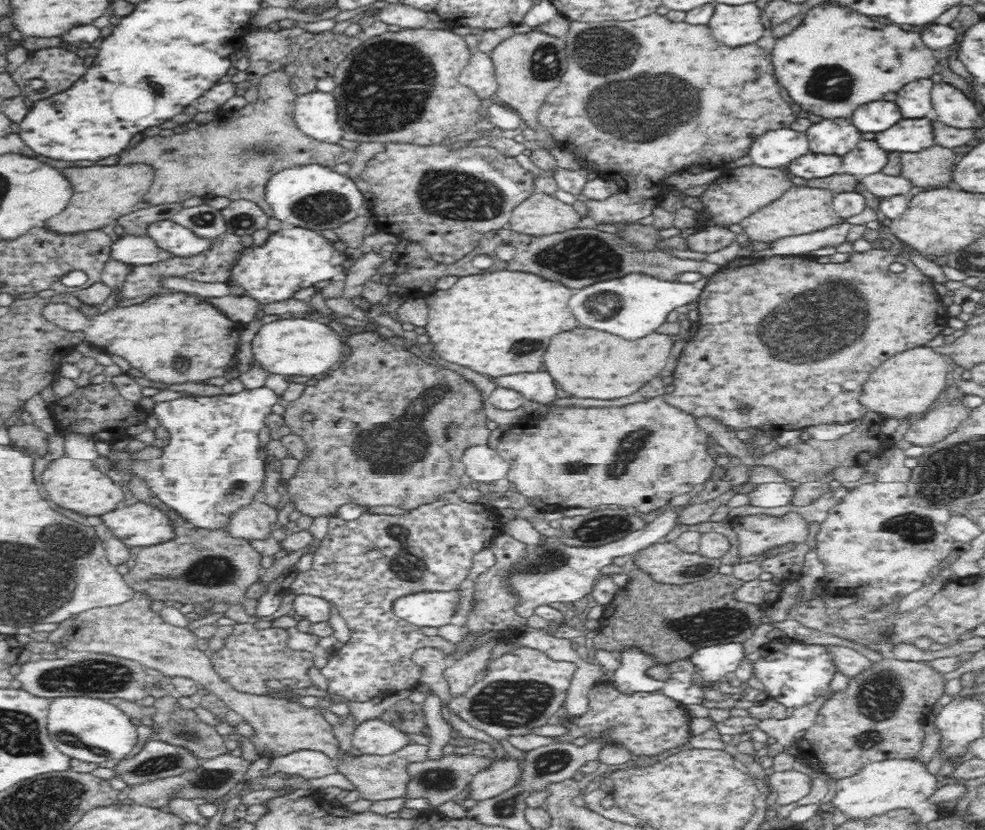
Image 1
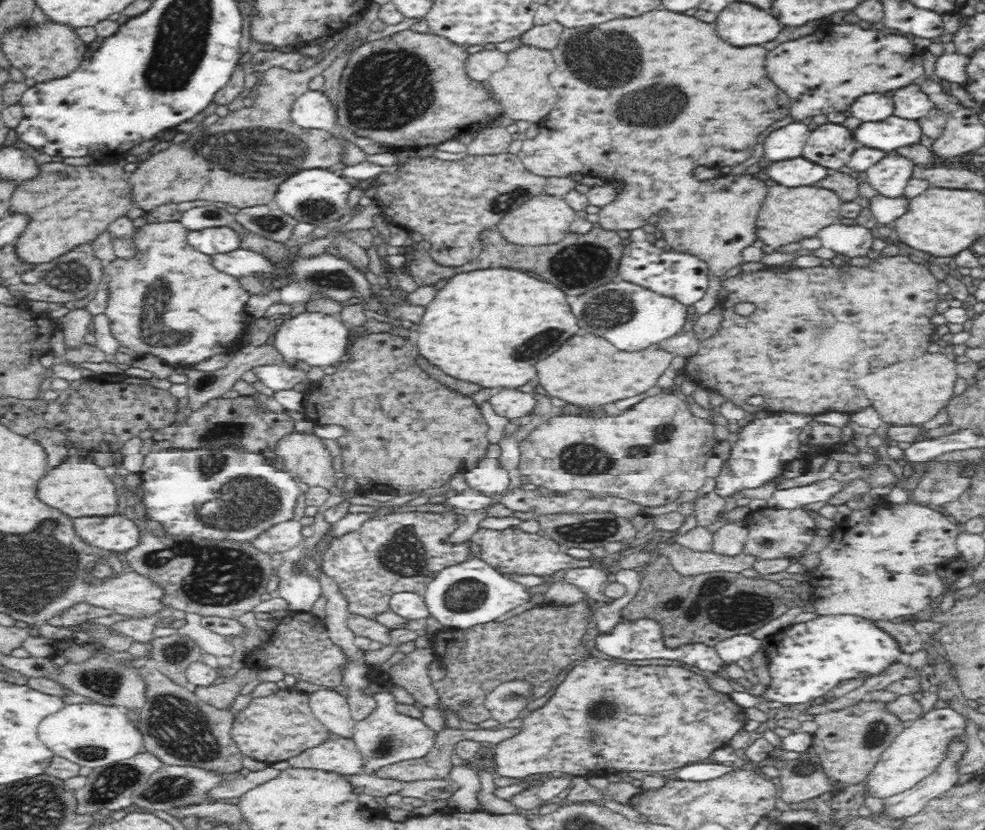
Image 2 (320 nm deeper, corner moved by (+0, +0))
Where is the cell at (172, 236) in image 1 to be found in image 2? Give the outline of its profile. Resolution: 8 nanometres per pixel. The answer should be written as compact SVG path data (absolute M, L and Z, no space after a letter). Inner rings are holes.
M227 226L186 231L185 241L196 252L201 252L208 256L232 252L240 246L238 233Z

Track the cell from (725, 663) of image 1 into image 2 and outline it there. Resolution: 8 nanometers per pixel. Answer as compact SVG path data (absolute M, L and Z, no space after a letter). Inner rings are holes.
M743 633L721 640L713 647L722 662L730 666L742 662L743 659L750 659L752 654L756 654L761 649L761 640Z

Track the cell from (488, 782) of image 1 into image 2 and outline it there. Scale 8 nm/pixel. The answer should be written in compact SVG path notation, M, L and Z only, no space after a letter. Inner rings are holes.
M590 658L583 660L580 664L572 667L572 672L568 672L563 677L562 682L555 688L554 694L530 716L523 717L522 723L519 725L521 731L515 736L502 740L498 744L492 745L494 756L492 756L492 766L494 767L495 777L514 778L514 780L522 780L532 776L532 774L550 774L550 772L564 772L570 775L583 776L606 776L612 778L615 773L642 771L642 772L660 772L660 770L672 770L682 768L690 763L700 762L703 759L712 756L712 753L720 748L728 745L729 740L740 730L745 722L745 714L743 708L738 706L729 695L720 693L710 688L708 680L700 674L696 674L683 666L672 665L628 665L624 663L613 662L607 659L598 660Z

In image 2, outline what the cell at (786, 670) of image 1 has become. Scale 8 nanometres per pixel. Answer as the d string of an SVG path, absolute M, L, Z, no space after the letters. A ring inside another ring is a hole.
M820 615L809 622L794 623L762 639L761 649L767 652L770 685L761 697L735 691L730 693L729 698L742 708L762 706L762 700L767 700L768 707L775 702L782 705L811 704L844 680L868 678L891 662L905 659L894 638L863 616L851 615Z

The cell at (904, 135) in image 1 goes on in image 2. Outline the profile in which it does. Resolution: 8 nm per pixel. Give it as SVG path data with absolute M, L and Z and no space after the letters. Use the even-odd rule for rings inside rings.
M894 115L883 122L862 123L854 132L854 136L864 146L879 148L888 154L898 148L926 142L922 138L923 131L916 120L902 119Z

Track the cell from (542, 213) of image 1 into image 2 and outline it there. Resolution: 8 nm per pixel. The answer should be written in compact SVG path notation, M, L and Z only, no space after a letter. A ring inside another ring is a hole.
M543 192L533 196L520 207L511 209L496 228L508 239L508 241L520 246L544 246L556 244L561 241L568 232L572 222L579 217L561 197L550 196Z

